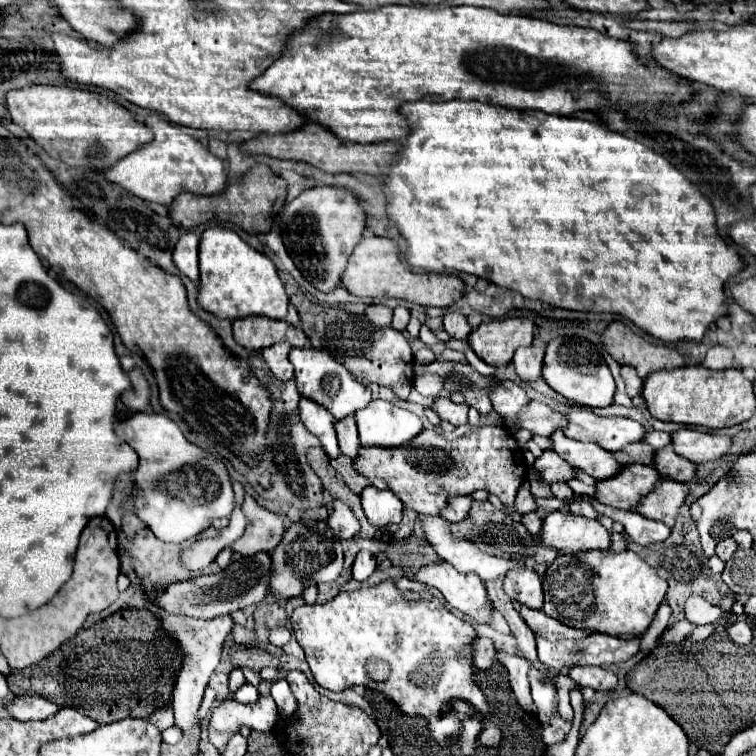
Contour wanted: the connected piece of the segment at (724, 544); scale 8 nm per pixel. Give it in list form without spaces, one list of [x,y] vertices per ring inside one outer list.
[[[727,537],[727,539],[723,539],[719,545],[717,545],[717,557],[719,559],[723,559],[723,561],[727,561],[733,553],[735,553],[735,549],[737,549],[737,543],[735,543],[735,539],[733,537]]]

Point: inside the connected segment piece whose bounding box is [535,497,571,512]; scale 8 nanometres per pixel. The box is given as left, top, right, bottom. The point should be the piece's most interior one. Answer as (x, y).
(551, 504)

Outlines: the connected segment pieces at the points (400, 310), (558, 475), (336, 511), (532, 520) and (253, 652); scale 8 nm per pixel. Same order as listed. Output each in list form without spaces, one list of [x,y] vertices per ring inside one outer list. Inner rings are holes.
[[[395,307],[393,309],[393,319],[391,319],[391,327],[397,331],[405,331],[409,323],[409,311],[405,307]]]
[[[545,451],[535,463],[533,471],[543,483],[557,483],[557,481],[569,481],[575,473],[571,465],[561,461],[561,457],[555,451]]]
[[[333,501],[333,511],[327,523],[339,539],[351,539],[359,531],[359,521],[355,519],[349,505],[345,505],[343,501]]]
[[[529,513],[529,517],[521,517],[521,523],[529,529],[529,533],[533,537],[537,537],[541,533],[541,519],[535,513]]]
[[[247,645],[245,651],[235,651],[233,653],[233,665],[235,667],[247,665],[253,671],[261,671],[263,667],[279,667],[279,661],[269,651],[265,651],[261,647]]]

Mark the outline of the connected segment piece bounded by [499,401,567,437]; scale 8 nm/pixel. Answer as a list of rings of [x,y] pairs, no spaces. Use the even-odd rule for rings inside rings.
[[[529,401],[527,407],[517,415],[515,423],[501,419],[499,425],[507,427],[507,429],[511,429],[511,425],[515,425],[519,429],[529,429],[531,433],[537,433],[537,435],[543,435],[543,437],[551,437],[551,433],[557,431],[557,429],[563,429],[567,425],[567,421],[565,421],[563,413],[553,411],[551,407],[547,407],[543,403]]]

